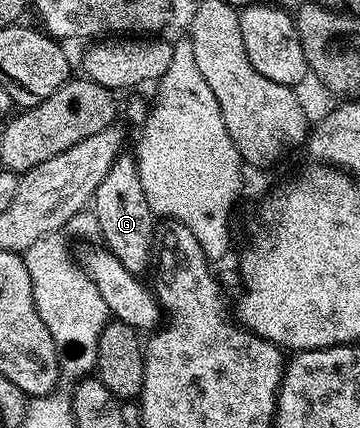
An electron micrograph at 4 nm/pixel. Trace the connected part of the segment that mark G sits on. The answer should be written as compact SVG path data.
M119 155L108 167L108 175L100 179L92 198L92 212L98 220L98 233L101 244L110 250L127 271L142 275L146 268L151 268L156 253L156 215L148 207L144 187L140 187L140 171L133 156Z

